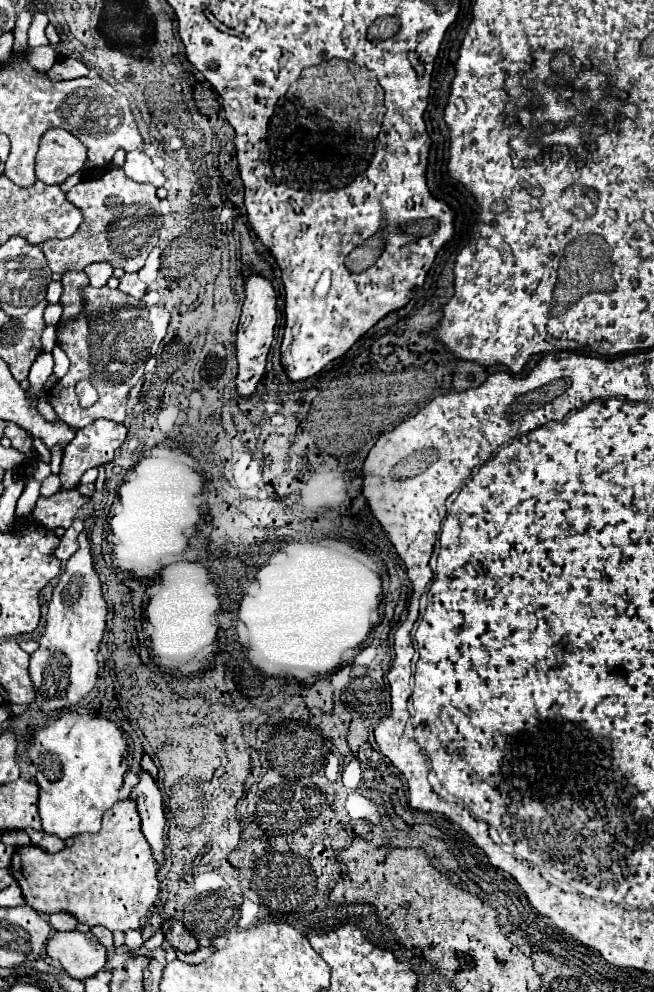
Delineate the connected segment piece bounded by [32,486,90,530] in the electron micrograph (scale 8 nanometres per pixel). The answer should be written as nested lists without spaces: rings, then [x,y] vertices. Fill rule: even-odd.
[[[74,486],[72,490],[58,490],[54,496],[38,498],[32,516],[50,530],[70,528],[76,512],[88,502],[90,500],[84,500],[84,496],[80,496]]]

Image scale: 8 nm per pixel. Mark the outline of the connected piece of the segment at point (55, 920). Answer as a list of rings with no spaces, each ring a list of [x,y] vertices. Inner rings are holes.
[[[56,912],[56,914],[48,914],[48,922],[54,930],[74,930],[76,926],[76,918],[72,914],[66,912]]]

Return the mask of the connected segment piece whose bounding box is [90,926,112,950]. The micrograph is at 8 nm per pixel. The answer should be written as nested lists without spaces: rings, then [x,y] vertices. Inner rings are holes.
[[[94,926],[90,932],[98,938],[98,942],[100,942],[102,946],[106,946],[108,950],[112,948],[112,932],[110,932],[108,928],[104,928],[104,926]]]

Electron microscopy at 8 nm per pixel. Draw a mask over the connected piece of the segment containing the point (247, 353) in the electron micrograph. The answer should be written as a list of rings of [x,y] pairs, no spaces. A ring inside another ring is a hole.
[[[250,276],[246,282],[246,300],[242,306],[242,318],[236,332],[236,360],[238,360],[236,392],[240,398],[250,398],[256,392],[256,384],[260,382],[266,368],[266,356],[274,338],[276,320],[278,320],[278,312],[276,312],[276,294],[272,284],[262,276]]]

